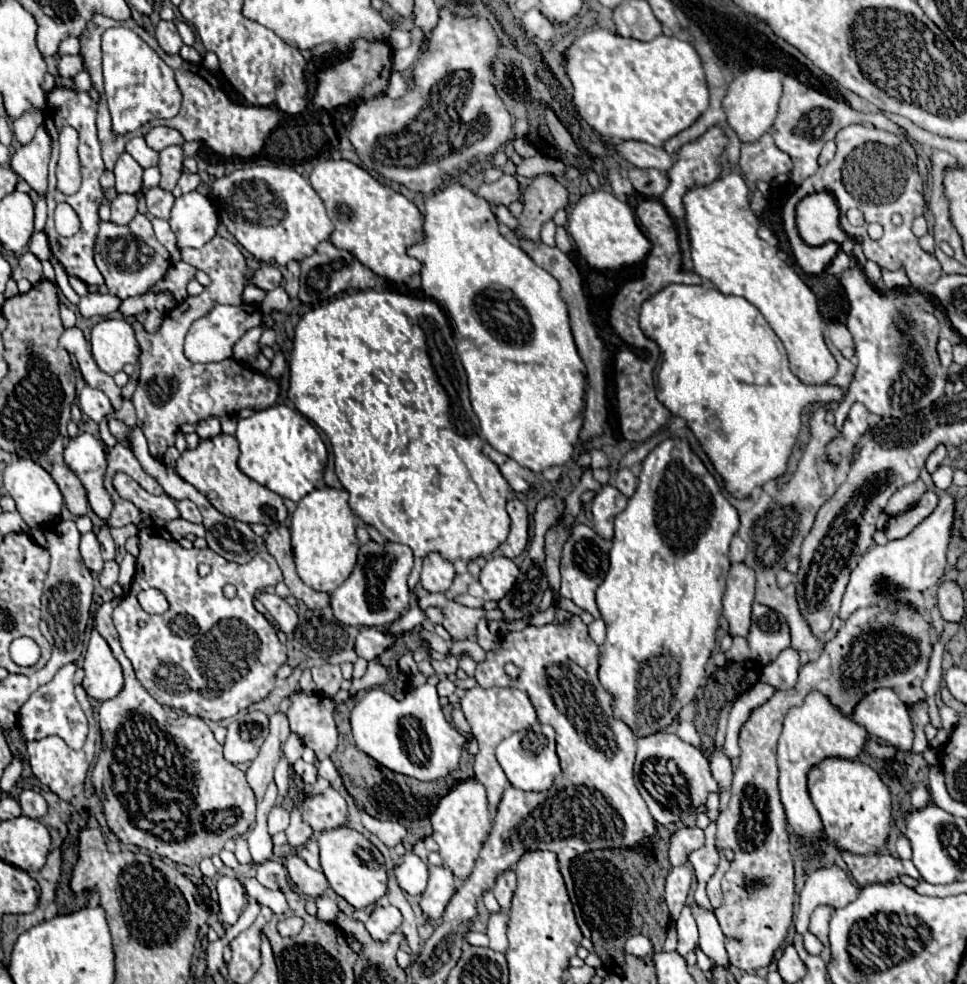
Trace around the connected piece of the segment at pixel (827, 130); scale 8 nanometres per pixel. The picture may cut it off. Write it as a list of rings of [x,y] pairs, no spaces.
[[[794,76],[784,78],[784,94],[782,94],[782,100],[780,100],[778,116],[776,116],[776,120],[770,128],[770,134],[776,142],[776,146],[782,152],[786,152],[794,162],[794,168],[792,168],[792,174],[790,174],[794,184],[800,184],[802,180],[806,180],[808,176],[812,176],[818,170],[818,154],[820,154],[822,146],[828,140],[834,140],[834,136],[840,128],[850,126],[850,124],[872,124],[872,126],[884,129],[892,134],[899,136],[906,134],[902,127],[886,118],[884,114],[880,114],[880,112],[872,114],[872,112],[856,110],[844,100],[836,100],[836,98],[830,98],[830,96],[826,96],[826,94],[814,90],[814,88],[808,88],[806,84],[802,84]]]

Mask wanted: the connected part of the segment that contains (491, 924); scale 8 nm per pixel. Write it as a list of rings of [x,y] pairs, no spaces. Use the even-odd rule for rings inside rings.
[[[502,908],[500,912],[492,914],[488,920],[488,938],[490,938],[490,948],[496,952],[504,952],[508,948],[508,940],[506,940],[506,926],[508,926],[508,914]]]

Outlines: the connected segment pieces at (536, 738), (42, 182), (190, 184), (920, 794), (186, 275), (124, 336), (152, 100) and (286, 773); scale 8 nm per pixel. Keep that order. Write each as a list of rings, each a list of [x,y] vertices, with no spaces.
[[[538,722],[538,724],[532,724],[530,728],[520,730],[520,732],[512,734],[510,738],[500,742],[500,746],[496,750],[496,758],[498,758],[504,774],[508,776],[508,780],[514,788],[536,790],[536,792],[542,792],[542,790],[550,788],[552,780],[560,774],[554,736],[556,736],[556,732],[554,732],[552,726],[546,726],[546,724]]]
[[[38,128],[32,142],[18,146],[12,154],[10,166],[18,172],[36,192],[46,192],[46,176],[48,176],[48,160],[50,160],[50,136],[46,128]]]
[[[182,174],[180,180],[178,180],[178,184],[176,184],[176,188],[172,190],[172,194],[178,198],[178,196],[182,196],[182,194],[186,194],[186,192],[196,190],[198,184],[200,184],[198,174]]]
[[[918,786],[914,792],[912,792],[912,808],[922,808],[926,806],[930,800],[930,792],[928,792],[928,786]]]
[[[179,261],[173,264],[164,278],[150,288],[150,292],[156,292],[156,290],[168,290],[172,292],[172,296],[182,302],[184,298],[188,298],[187,284],[190,280],[195,278],[197,269],[193,266]]]
[[[104,318],[92,328],[92,356],[102,372],[114,376],[124,364],[136,364],[140,346],[126,318]]]
[[[122,26],[108,28],[102,36],[102,56],[106,100],[112,114],[114,134],[124,136],[154,118],[174,118],[178,114],[182,94],[176,86],[172,68],[168,68],[162,58],[136,32]]]
[[[286,756],[280,758],[280,762],[278,762],[278,766],[276,766],[276,772],[274,772],[274,780],[276,780],[276,786],[278,786],[277,801],[281,804],[289,790],[290,764],[288,764]]]

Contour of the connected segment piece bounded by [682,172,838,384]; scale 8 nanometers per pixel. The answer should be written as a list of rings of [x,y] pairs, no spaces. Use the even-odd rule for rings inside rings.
[[[730,172],[712,184],[690,188],[682,202],[686,210],[682,226],[688,232],[692,272],[716,286],[722,294],[742,296],[754,304],[782,340],[790,358],[790,370],[804,384],[826,384],[838,366],[824,344],[816,296],[796,270],[778,258],[778,248],[758,238],[760,222],[750,208],[744,178]]]

